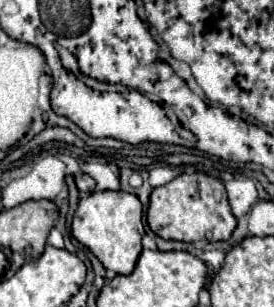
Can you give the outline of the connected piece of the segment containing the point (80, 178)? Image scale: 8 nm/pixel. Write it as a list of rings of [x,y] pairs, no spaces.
[[[77,174],[75,176],[75,184],[77,184],[77,188],[79,188],[79,192],[83,196],[95,192],[95,180],[91,176],[87,176],[87,174]]]

